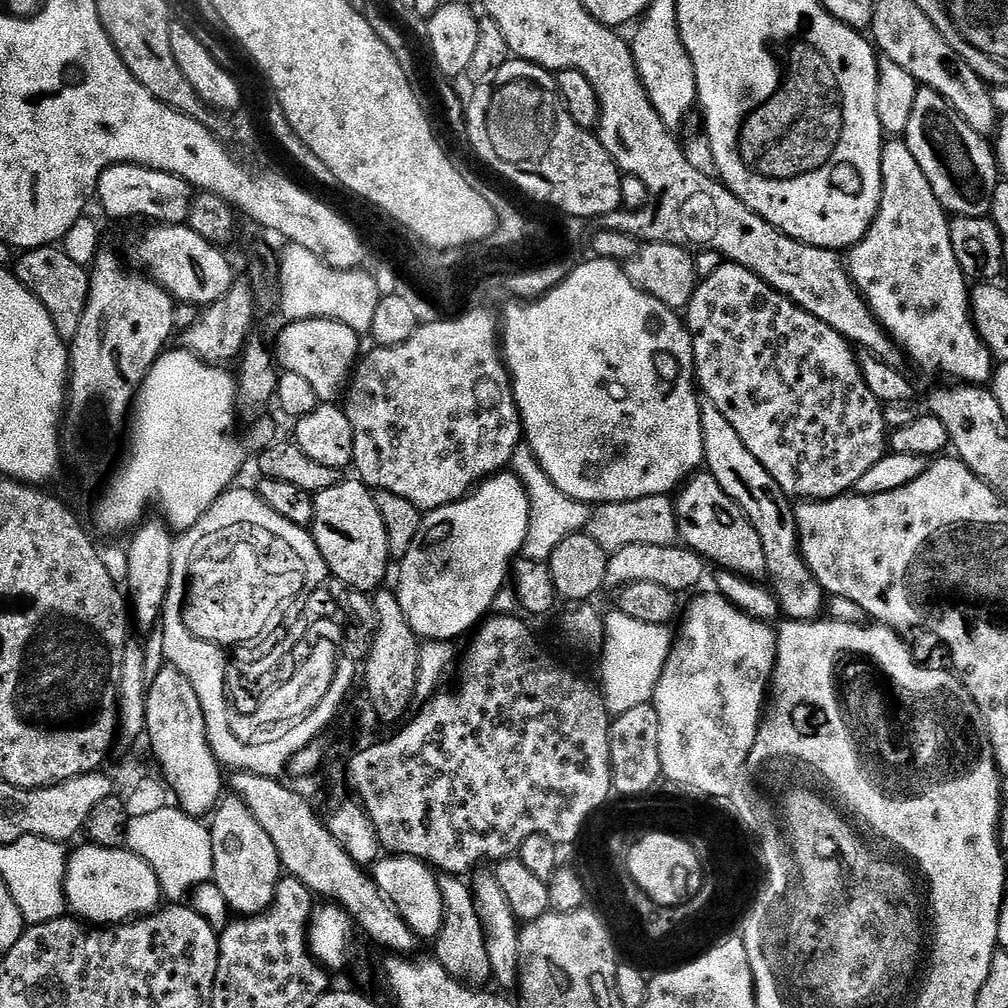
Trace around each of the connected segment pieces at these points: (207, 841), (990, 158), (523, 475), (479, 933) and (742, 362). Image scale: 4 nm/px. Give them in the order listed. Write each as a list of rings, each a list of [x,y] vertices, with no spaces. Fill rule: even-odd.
[[[169,806],[143,818],[129,819],[126,847],[154,870],[160,891],[169,901],[187,901],[187,896],[199,884],[212,880],[214,846],[209,825],[179,806]]]
[[[921,87],[914,98],[914,114],[910,114],[910,126],[906,126],[902,139],[910,146],[910,154],[914,154],[918,166],[922,166],[922,174],[926,174],[926,179],[945,212],[957,216],[988,216],[991,213],[994,190],[1002,182],[1001,165],[996,163],[993,145],[987,144],[984,141],[987,139],[971,128],[946,98],[942,98],[934,90]]]
[[[527,442],[520,443],[516,448],[511,467],[515,476],[522,482],[530,502],[530,526],[526,530],[523,559],[546,562],[554,554],[554,550],[558,550],[558,542],[574,535],[575,532],[585,531],[593,509],[580,500],[562,494],[562,490],[554,486],[554,482],[546,474],[546,470],[542,470],[538,458]]]
[[[451,874],[441,875],[438,879],[438,890],[444,903],[444,925],[440,935],[435,938],[435,963],[440,964],[462,984],[484,986],[492,980],[490,970],[490,954],[486,954],[484,927],[478,918],[476,903],[472,897],[472,889],[467,879]]]
[[[721,263],[718,270],[714,270],[697,283],[696,291],[692,293],[692,301],[686,309],[686,323],[688,332],[692,335],[692,362],[699,391],[708,402],[714,403],[722,417],[734,426],[734,431],[743,445],[773,476],[785,496],[789,498],[797,496],[795,499],[803,502],[832,500],[836,496],[851,493],[859,485],[862,474],[878,466],[880,459],[889,451],[890,427],[888,428],[887,422],[884,421],[885,405],[881,404],[878,398],[874,398],[874,394],[870,394],[870,386],[864,381],[864,372],[860,368],[857,353],[852,353],[853,345],[842,334],[838,334],[838,330],[814,318],[814,314],[797,306],[789,296],[783,296],[781,292],[771,288],[756,272],[746,270],[740,264]]]

